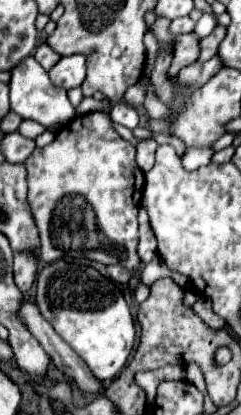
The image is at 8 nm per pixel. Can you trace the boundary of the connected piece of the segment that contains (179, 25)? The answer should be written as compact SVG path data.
M184 16L184 18L176 18L176 20L172 20L172 24L170 24L170 28L168 28L168 32L170 32L170 36L172 36L172 48L176 46L176 38L178 38L178 34L192 32L194 26L196 26L196 22L194 22L190 16Z

